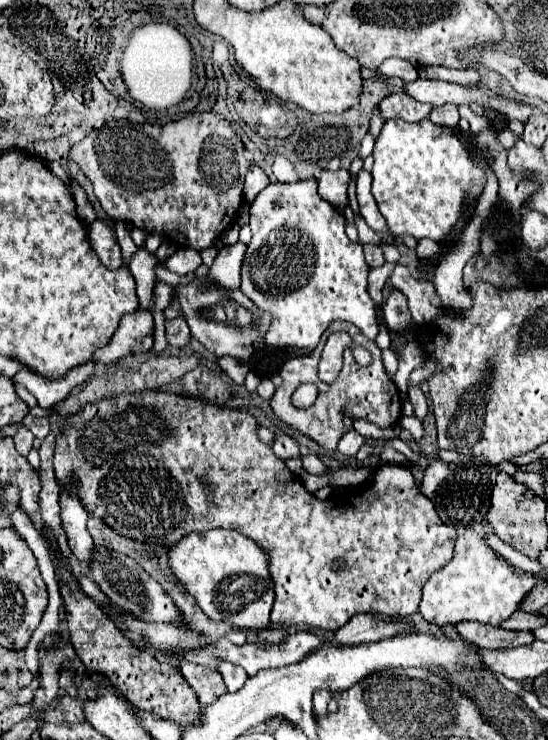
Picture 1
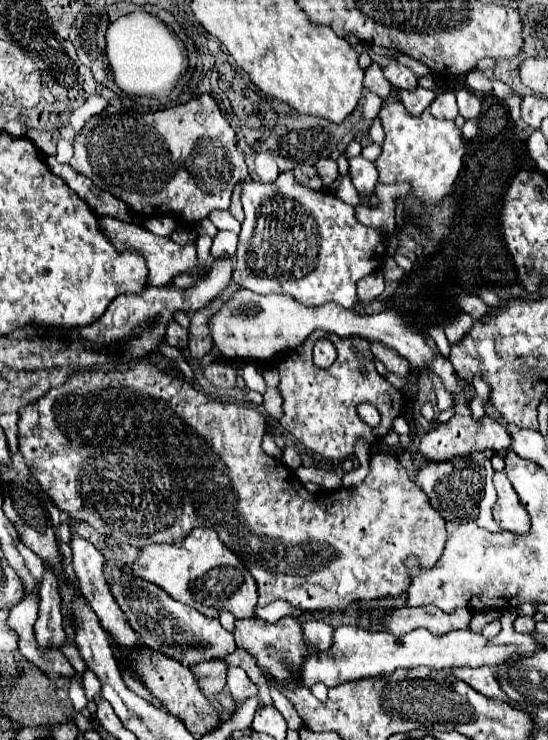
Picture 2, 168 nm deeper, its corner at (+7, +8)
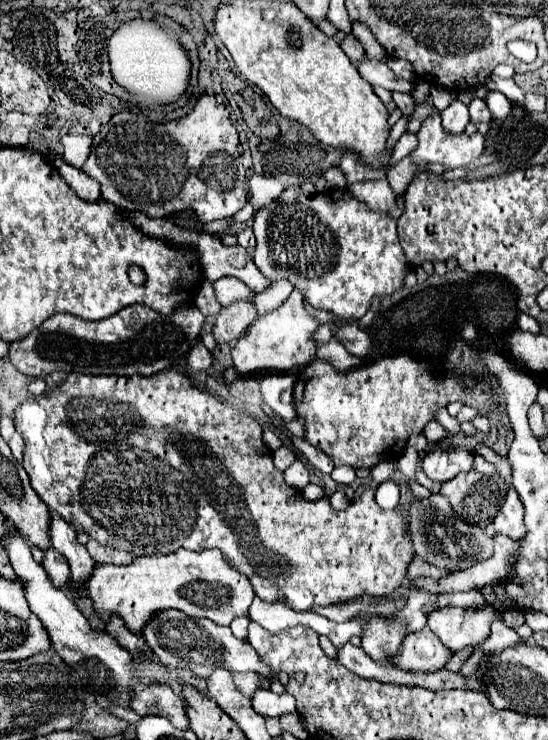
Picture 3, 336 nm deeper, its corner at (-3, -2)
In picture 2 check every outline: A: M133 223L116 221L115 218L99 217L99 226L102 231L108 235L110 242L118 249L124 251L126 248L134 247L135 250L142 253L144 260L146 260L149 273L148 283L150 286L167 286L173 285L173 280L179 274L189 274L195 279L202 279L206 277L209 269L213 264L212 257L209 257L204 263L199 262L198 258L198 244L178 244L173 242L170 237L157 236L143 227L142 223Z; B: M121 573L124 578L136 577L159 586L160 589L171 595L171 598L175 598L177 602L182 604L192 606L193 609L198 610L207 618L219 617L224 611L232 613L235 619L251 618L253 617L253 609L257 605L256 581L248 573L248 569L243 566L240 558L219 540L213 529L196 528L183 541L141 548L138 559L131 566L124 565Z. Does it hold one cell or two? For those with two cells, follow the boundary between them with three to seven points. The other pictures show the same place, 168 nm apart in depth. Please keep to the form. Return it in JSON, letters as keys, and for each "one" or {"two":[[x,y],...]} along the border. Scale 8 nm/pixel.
{"A":"one","B":"one"}

